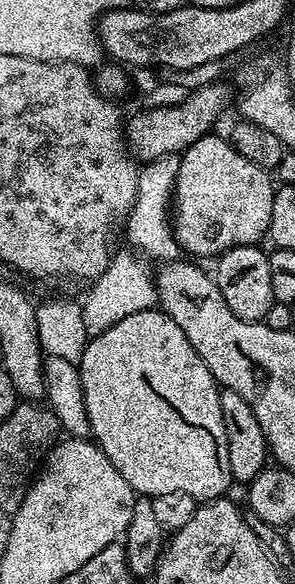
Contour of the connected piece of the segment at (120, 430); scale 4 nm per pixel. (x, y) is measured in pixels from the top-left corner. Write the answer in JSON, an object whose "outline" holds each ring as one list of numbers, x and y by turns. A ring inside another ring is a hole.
{"outline":[[161,309,133,313,132,316,125,317,111,328,105,329,99,336,88,338,84,355,77,366,81,377,81,389,85,393,85,413,89,413,90,438,99,444,105,457,113,461,113,469,117,469,117,473,121,473,121,477,129,481,129,485,135,492,143,497,188,495,191,499,199,499,195,501,222,499,228,494,227,490,233,487,233,480,229,473,229,449,225,441,225,421,221,417,221,401,219,400,221,388,216,383,213,373,209,373,205,361,201,361,197,349,189,345,189,337,181,333,177,321,173,321]]}

